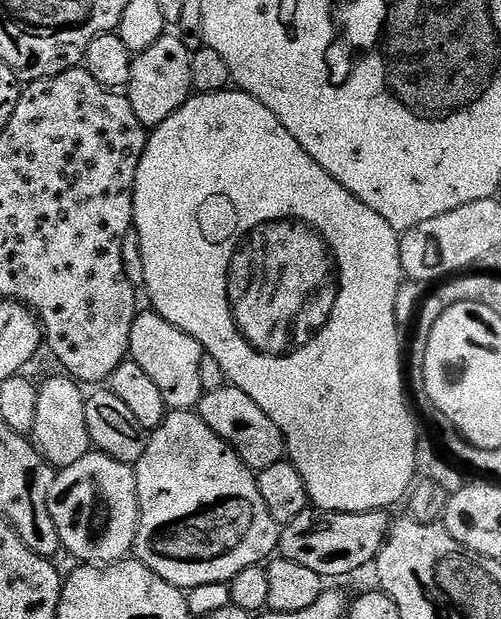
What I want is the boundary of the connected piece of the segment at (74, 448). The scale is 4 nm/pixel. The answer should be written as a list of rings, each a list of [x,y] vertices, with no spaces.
[[[70,376],[51,377],[39,385],[37,399],[37,419],[33,430],[33,444],[43,454],[48,465],[58,471],[65,467],[73,467],[77,459],[92,452],[91,436],[85,419],[87,397],[83,393],[84,386]]]

